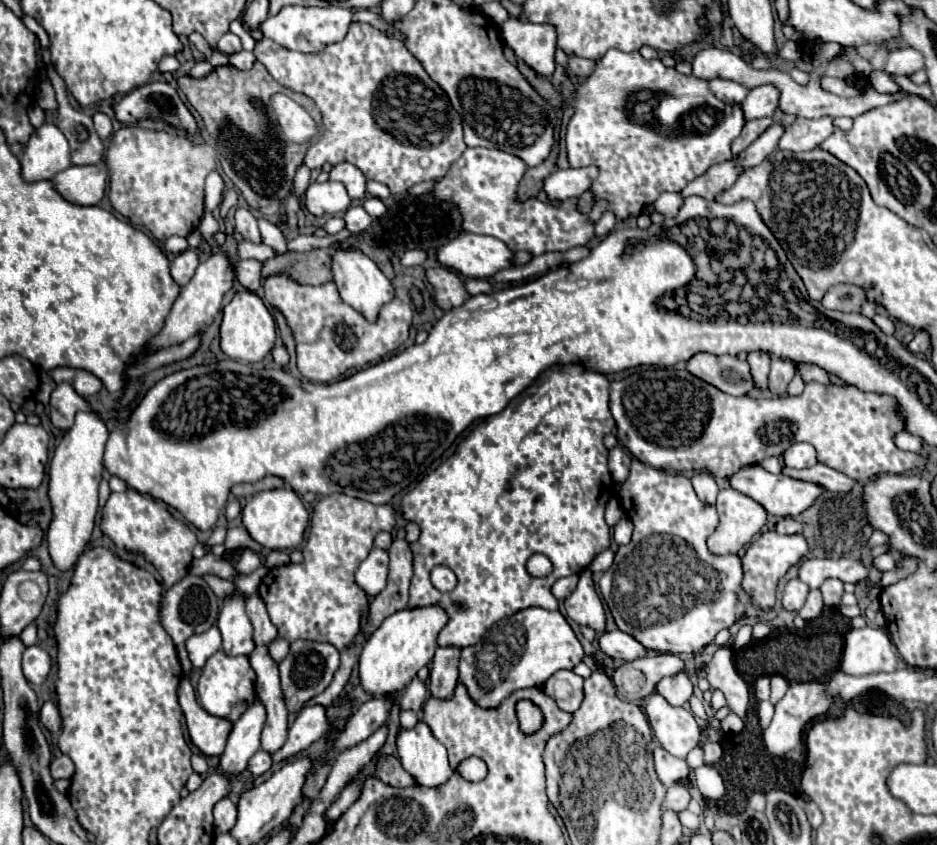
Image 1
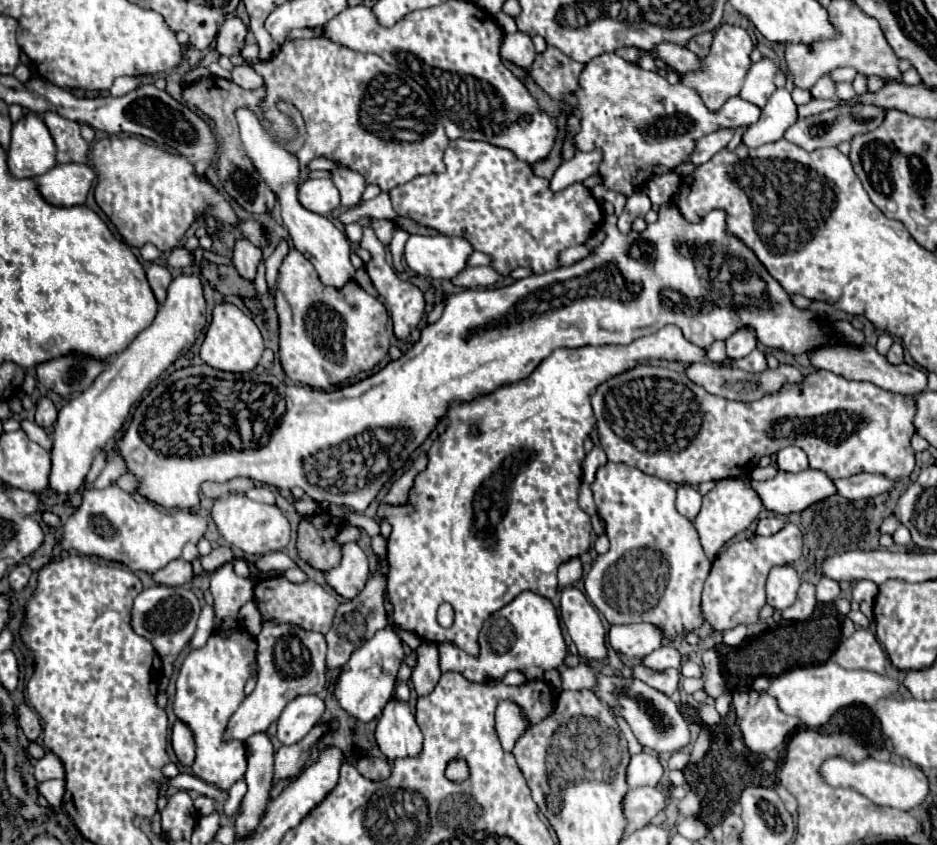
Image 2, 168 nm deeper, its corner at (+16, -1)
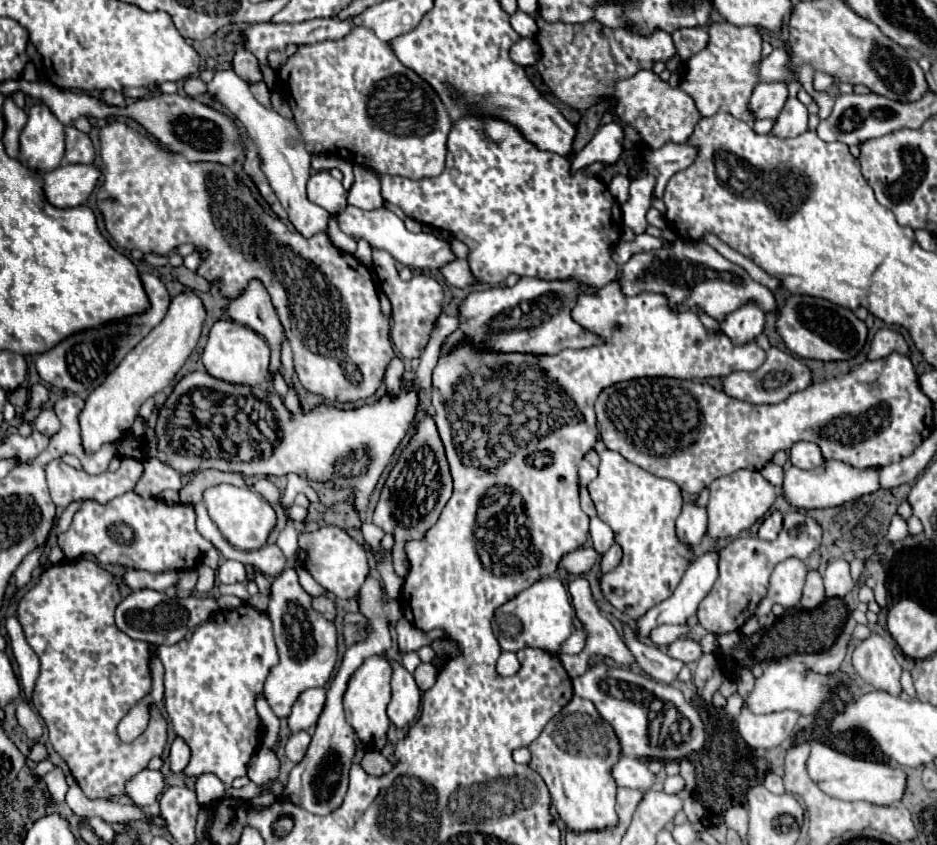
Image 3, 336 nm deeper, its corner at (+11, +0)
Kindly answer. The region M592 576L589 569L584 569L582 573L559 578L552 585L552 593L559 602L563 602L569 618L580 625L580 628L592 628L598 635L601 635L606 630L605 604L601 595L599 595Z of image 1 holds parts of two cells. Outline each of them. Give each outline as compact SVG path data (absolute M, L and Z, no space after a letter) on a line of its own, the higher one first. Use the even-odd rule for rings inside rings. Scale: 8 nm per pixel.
M584 569L574 592L563 604L569 618L580 625L580 628L592 628L601 635L606 630L605 604L592 576L589 569Z
M580 573L575 575L566 576L565 578L559 578L556 580L554 585L552 585L552 593L559 602L563 602L570 597L572 592L574 592L576 585L578 585L580 578Z

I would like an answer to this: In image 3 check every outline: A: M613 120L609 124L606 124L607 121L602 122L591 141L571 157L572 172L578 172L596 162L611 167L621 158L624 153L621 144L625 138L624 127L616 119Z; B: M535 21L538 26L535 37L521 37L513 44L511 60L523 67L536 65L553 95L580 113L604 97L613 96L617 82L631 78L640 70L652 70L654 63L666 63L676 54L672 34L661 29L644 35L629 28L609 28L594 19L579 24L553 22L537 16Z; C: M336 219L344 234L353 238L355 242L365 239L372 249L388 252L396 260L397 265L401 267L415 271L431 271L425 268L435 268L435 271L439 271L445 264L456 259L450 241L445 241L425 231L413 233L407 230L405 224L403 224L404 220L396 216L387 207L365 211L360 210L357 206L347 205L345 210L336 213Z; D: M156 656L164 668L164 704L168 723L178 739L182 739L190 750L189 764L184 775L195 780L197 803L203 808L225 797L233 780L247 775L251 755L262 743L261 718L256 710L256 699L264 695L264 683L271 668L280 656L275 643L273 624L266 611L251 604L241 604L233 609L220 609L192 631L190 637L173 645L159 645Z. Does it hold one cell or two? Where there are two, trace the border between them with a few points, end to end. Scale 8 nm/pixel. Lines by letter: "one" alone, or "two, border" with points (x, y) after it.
A: one
B: two, border (534, 38), (539, 47), (539, 57), (535, 62), (536, 64)
C: one
D: two, border (195, 777), (202, 772), (211, 771), (227, 787)

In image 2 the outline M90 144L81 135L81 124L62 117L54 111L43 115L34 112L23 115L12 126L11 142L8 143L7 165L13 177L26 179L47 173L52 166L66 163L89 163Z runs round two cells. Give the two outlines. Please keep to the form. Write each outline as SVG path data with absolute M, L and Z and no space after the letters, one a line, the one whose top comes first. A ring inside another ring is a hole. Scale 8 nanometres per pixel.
M46 111L41 119L56 145L57 164L89 163L90 144L82 138L80 123L66 119L54 111Z
M39 114L23 115L12 126L7 165L13 177L26 179L47 173L56 166L56 145Z

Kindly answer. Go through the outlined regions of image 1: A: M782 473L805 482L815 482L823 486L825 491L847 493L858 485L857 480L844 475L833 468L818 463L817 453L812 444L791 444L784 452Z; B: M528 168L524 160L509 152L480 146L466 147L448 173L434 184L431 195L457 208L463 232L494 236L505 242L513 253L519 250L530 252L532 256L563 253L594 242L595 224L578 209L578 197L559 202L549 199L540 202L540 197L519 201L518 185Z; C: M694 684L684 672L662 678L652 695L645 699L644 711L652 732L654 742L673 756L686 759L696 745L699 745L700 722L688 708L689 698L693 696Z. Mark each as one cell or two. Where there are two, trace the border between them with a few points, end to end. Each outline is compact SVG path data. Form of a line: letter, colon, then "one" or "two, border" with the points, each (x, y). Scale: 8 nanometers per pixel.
A: two, border (817, 463), (801, 469), (784, 466)
B: one
C: two, border (655, 691), (672, 705), (687, 706)

